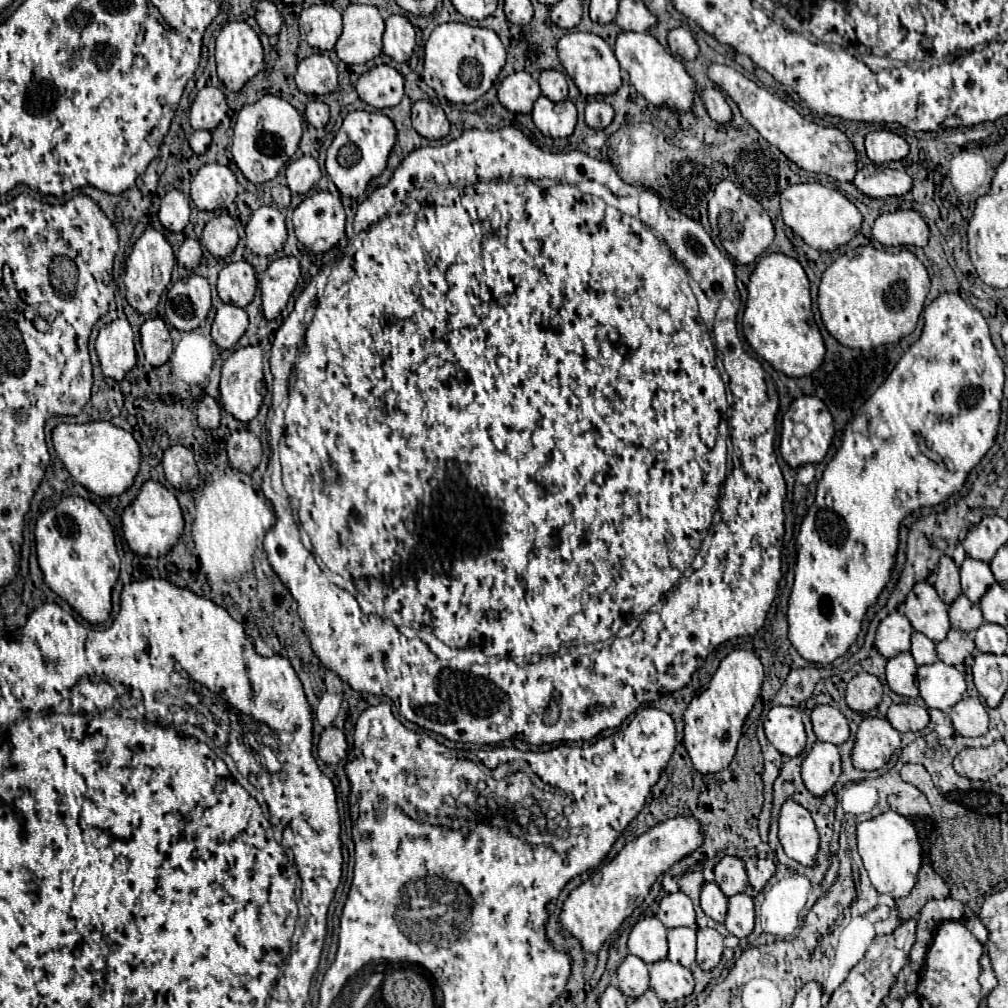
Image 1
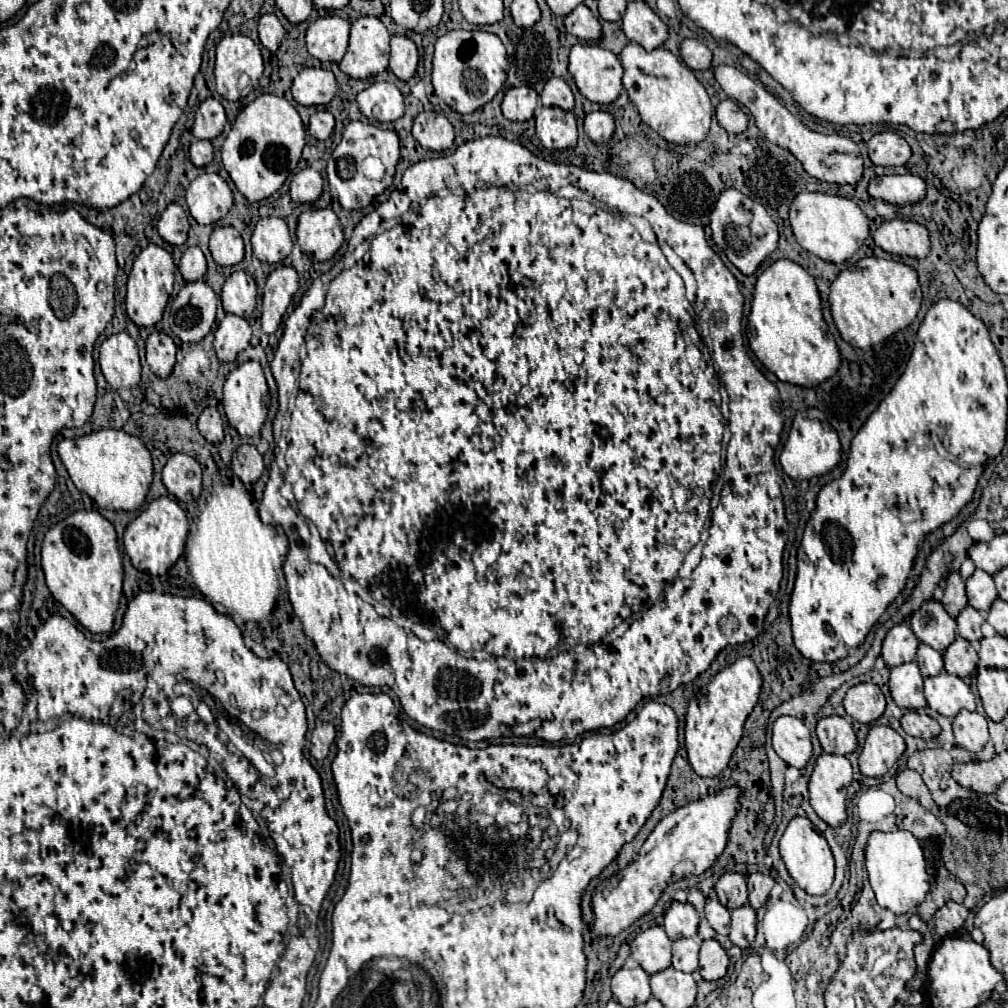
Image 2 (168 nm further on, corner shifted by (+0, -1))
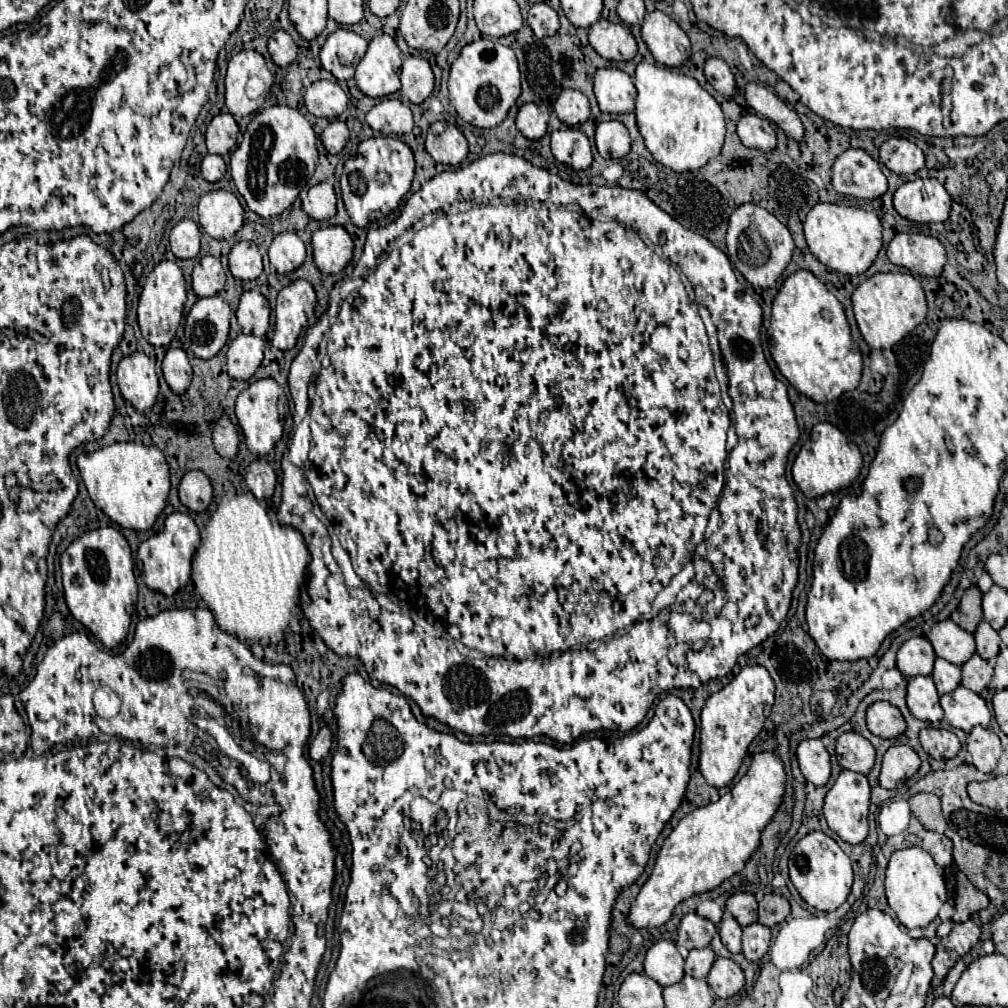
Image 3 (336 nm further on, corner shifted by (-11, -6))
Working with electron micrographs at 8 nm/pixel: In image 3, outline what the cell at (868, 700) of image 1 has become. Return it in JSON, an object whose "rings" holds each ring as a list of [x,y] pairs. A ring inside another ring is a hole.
{"rings":[[[876,701],[868,707],[866,725],[874,735],[884,739],[894,739],[906,729],[906,721],[900,715],[898,707],[888,701]]]}

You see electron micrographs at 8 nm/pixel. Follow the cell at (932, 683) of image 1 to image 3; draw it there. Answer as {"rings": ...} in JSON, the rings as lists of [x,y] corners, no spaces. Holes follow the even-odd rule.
{"rings":[[[958,685],[952,693],[946,693],[940,697],[940,705],[944,709],[944,719],[952,725],[958,727],[962,731],[970,731],[974,725],[982,725],[982,727],[990,727],[990,711],[986,701]]]}

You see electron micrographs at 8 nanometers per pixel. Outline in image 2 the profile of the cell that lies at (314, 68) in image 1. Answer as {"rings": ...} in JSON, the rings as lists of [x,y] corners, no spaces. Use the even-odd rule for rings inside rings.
{"rings":[[[305,68],[293,80],[293,100],[301,106],[325,106],[335,96],[337,84],[331,70]]]}

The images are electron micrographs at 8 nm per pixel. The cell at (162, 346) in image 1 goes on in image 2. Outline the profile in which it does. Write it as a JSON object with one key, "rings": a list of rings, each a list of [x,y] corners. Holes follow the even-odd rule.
{"rings":[[[151,332],[147,338],[147,364],[155,376],[167,378],[173,372],[175,354],[177,346],[167,334]]]}

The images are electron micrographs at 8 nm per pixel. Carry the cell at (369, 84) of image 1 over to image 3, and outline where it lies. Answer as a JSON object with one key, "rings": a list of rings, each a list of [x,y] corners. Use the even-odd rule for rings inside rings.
{"rings":[[[382,97],[380,103],[368,111],[366,123],[382,135],[402,135],[414,127],[410,107],[394,97]]]}

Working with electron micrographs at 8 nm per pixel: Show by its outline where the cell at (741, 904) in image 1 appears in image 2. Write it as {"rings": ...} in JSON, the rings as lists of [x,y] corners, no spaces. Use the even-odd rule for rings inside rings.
{"rings":[[[749,904],[731,910],[731,932],[729,932],[729,938],[741,950],[745,950],[745,948],[749,948],[753,944],[755,926],[757,926],[755,910]]]}

